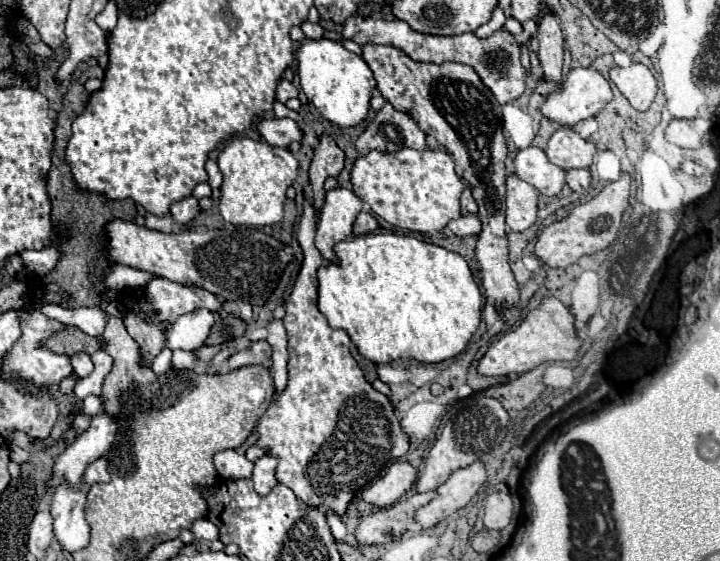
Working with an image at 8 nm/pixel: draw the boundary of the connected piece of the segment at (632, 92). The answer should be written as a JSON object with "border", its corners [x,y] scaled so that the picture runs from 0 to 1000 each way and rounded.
{"border":[[[878,112],[875,119],[850,119],[847,144],[886,198],[897,198],[914,162],[906,127],[892,112]]]}

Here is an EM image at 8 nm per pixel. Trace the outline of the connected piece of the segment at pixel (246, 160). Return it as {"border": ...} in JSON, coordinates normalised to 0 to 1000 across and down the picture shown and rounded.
{"border":[[[344,244],[322,248],[303,276],[303,298],[311,316],[306,380],[322,401],[381,401],[392,394],[397,337],[411,319],[414,287],[394,262],[378,262],[369,251]]]}

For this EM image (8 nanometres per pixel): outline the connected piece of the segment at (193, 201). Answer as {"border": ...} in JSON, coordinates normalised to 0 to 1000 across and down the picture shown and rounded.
{"border":[[[258,351],[247,362],[239,362],[236,369],[236,380],[239,387],[250,398],[250,401],[261,401],[269,387],[275,387],[278,380],[278,369],[275,369],[275,355],[272,351]]]}

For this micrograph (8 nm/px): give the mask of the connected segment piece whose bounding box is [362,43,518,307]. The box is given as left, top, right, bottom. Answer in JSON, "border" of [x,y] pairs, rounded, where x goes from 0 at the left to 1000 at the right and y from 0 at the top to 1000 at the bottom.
{"border":[[[503,80],[503,105],[517,123],[525,162],[550,198],[567,201],[578,223],[600,241],[633,287],[633,312],[656,340],[664,369],[669,412],[661,430],[661,462],[669,483],[675,540],[714,544],[719,537],[719,504],[706,469],[703,426],[703,283],[706,262],[697,234],[697,187],[686,180],[683,162],[653,116],[639,112],[586,112],[567,102],[544,80]]]}

